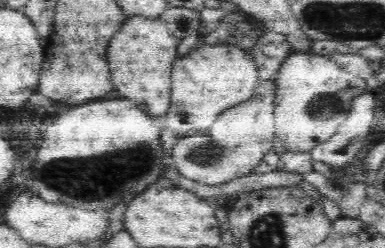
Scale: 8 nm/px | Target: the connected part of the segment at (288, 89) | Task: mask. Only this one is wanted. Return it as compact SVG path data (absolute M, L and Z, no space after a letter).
M292 51L280 65L274 87L273 114L275 135L290 151L309 152L337 132L345 121L346 109L358 93L366 94L369 89L364 80L348 73L332 60L311 52Z

